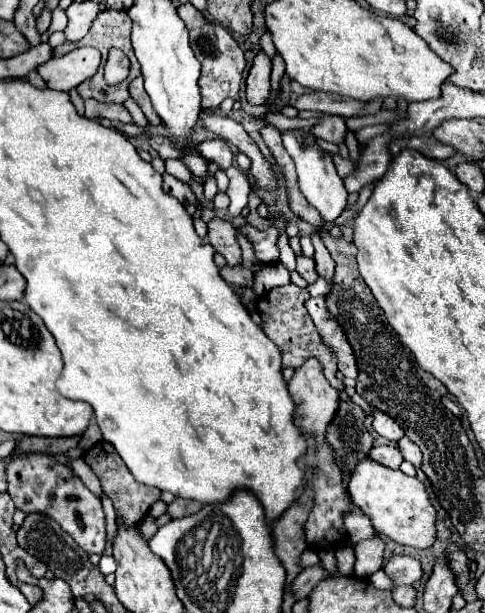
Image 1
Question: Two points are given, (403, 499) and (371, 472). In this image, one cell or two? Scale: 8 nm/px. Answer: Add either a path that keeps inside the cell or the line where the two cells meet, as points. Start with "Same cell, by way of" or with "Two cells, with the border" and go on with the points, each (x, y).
Same cell, by way of (388, 486)

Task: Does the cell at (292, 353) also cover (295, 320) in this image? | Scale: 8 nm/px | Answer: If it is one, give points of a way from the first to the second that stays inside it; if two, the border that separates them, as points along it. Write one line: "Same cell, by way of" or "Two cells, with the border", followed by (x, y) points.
Same cell, by way of (294, 337)

